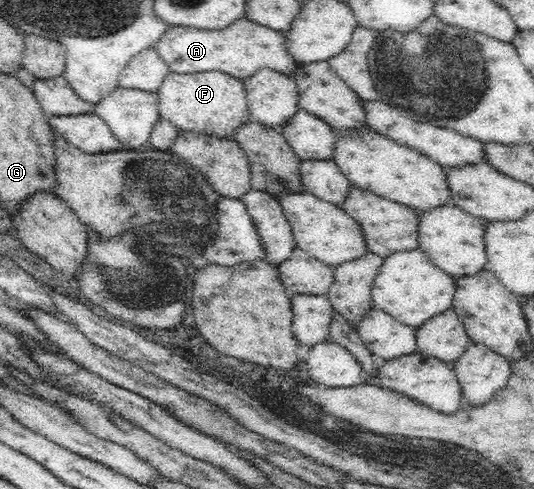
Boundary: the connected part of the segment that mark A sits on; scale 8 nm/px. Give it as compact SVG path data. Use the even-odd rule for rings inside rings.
M246 17L222 30L171 26L162 34L158 44L154 45L158 56L167 64L169 72L176 74L218 71L244 81L262 68L269 68L288 78L294 78L297 68L301 65L290 56L286 47L286 34L256 24Z

